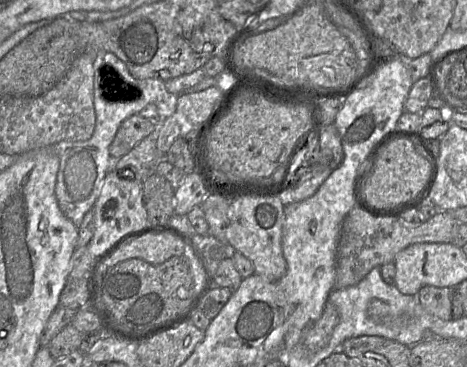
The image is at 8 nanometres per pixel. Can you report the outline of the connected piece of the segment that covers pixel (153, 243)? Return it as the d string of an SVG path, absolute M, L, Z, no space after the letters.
M167 232L148 233L120 247L99 267L97 275L104 277L108 269L119 262L139 258L152 265L160 265L173 256L184 253L183 242L175 235Z

